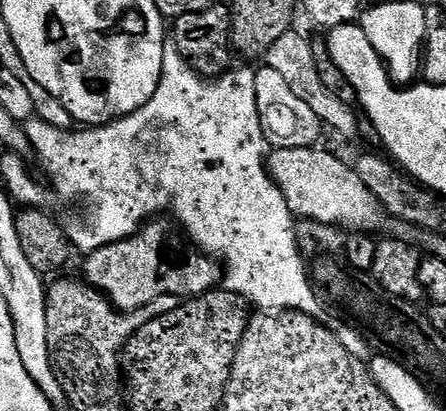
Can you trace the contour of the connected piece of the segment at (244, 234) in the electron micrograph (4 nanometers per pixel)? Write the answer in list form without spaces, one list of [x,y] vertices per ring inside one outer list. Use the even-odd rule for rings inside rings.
[[[173,41],[164,42],[163,72],[161,73],[161,81],[157,85],[157,93],[153,93],[151,100],[140,111],[134,111],[132,115],[127,115],[123,119],[117,119],[100,127],[87,127],[77,130],[59,129],[35,117],[26,124],[27,140],[33,146],[33,149],[35,147],[44,169],[51,175],[56,193],[65,201],[85,201],[90,205],[91,227],[81,227],[79,225],[70,227],[69,225],[66,228],[67,238],[72,243],[72,246],[78,252],[79,250],[83,252],[84,256],[89,257],[97,249],[108,247],[109,244],[119,243],[122,239],[128,239],[131,235],[136,234],[144,222],[148,222],[152,217],[159,217],[166,213],[176,224],[178,224],[177,222],[180,223],[178,226],[186,232],[194,246],[198,247],[203,254],[210,255],[212,259],[221,264],[224,270],[221,280],[222,290],[237,293],[242,299],[246,299],[248,304],[255,306],[256,303],[259,306],[256,308],[263,313],[300,311],[302,315],[322,316],[322,311],[325,311],[324,304],[319,296],[316,295],[314,287],[311,286],[308,260],[305,258],[304,252],[303,255],[299,252],[301,244],[296,235],[296,216],[291,214],[281,189],[277,189],[277,185],[272,181],[271,175],[267,171],[269,144],[267,142],[267,134],[263,132],[261,117],[257,109],[255,71],[252,68],[237,67],[228,70],[218,77],[198,75],[184,61],[183,54],[179,52],[177,45]]]

